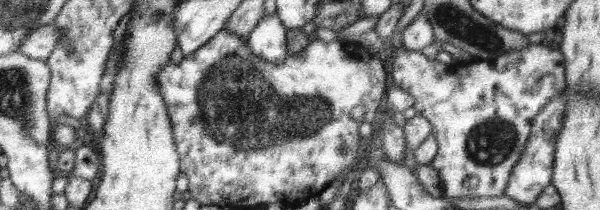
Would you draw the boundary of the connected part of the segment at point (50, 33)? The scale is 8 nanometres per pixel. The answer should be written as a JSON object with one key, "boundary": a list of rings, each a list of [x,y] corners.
{"boundary":[[[49,24],[35,28],[29,32],[18,51],[26,57],[35,60],[45,60],[57,46],[57,40],[63,36],[63,31],[57,25]]]}

